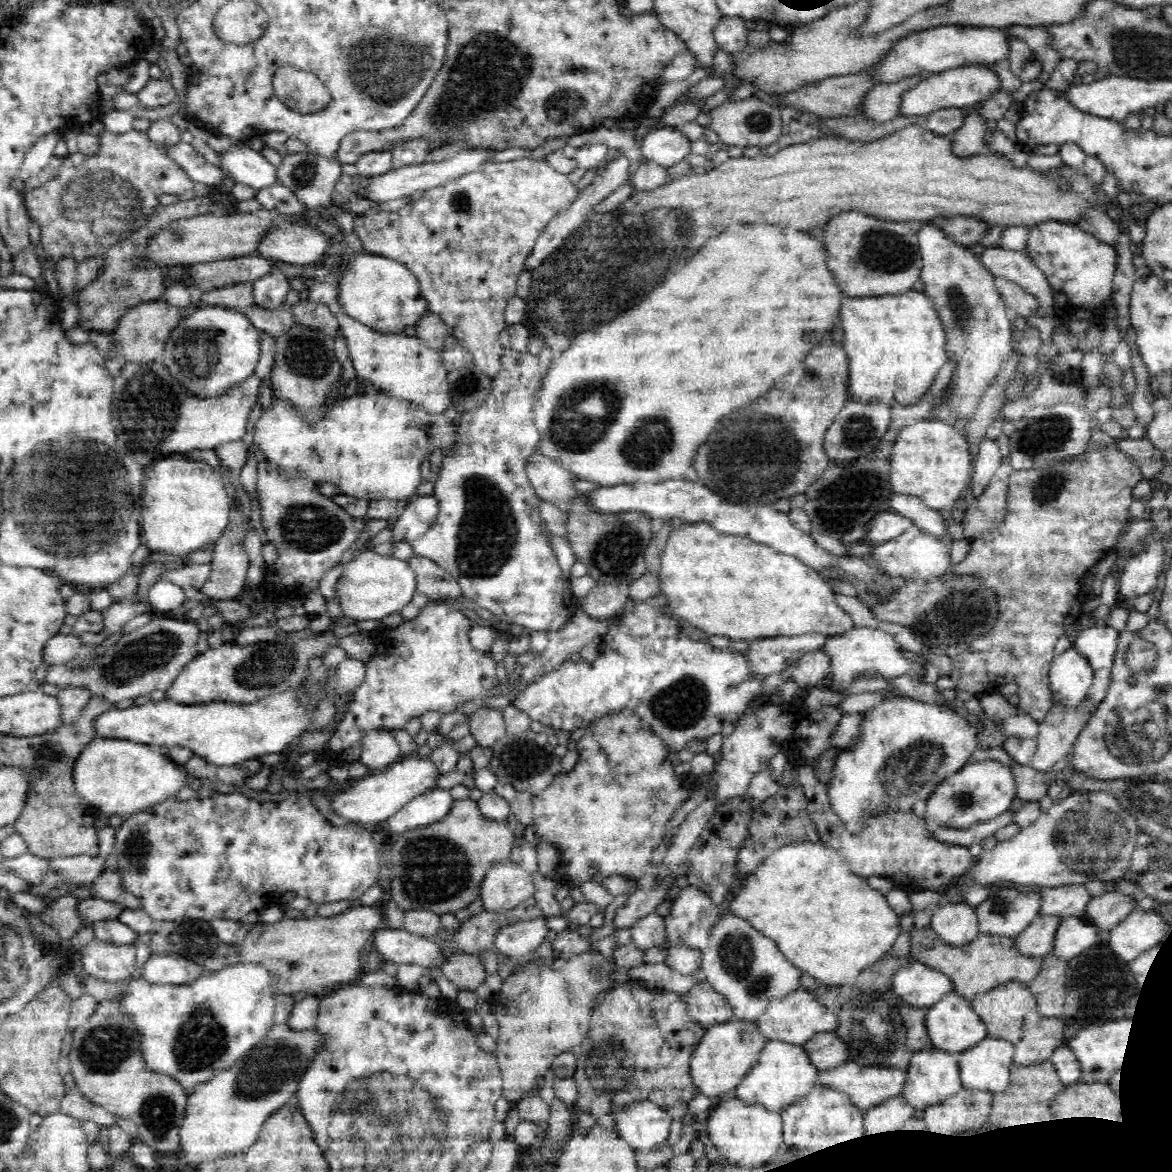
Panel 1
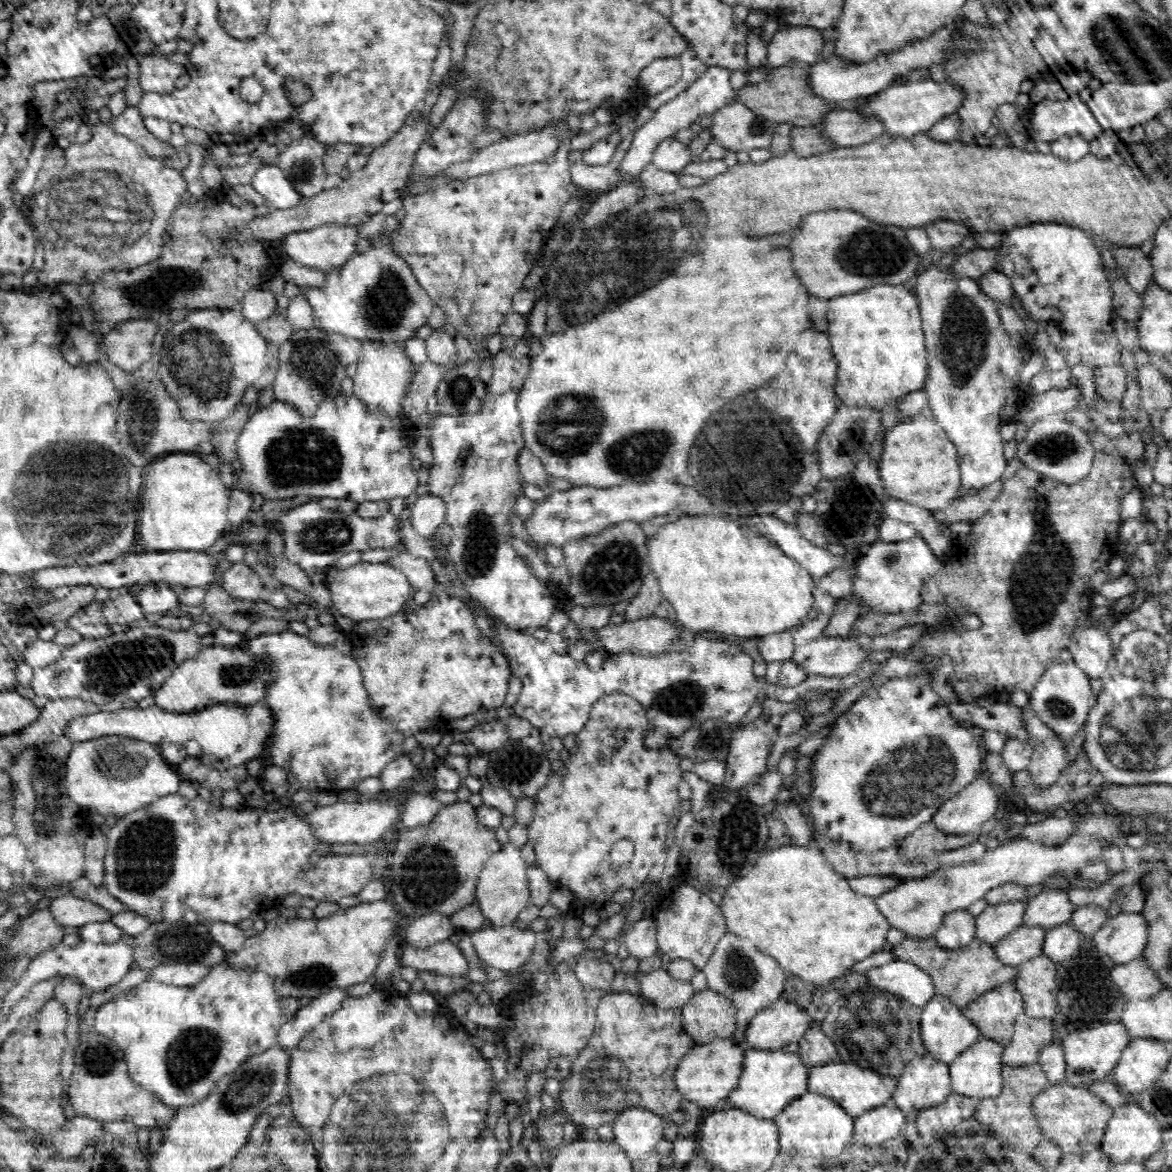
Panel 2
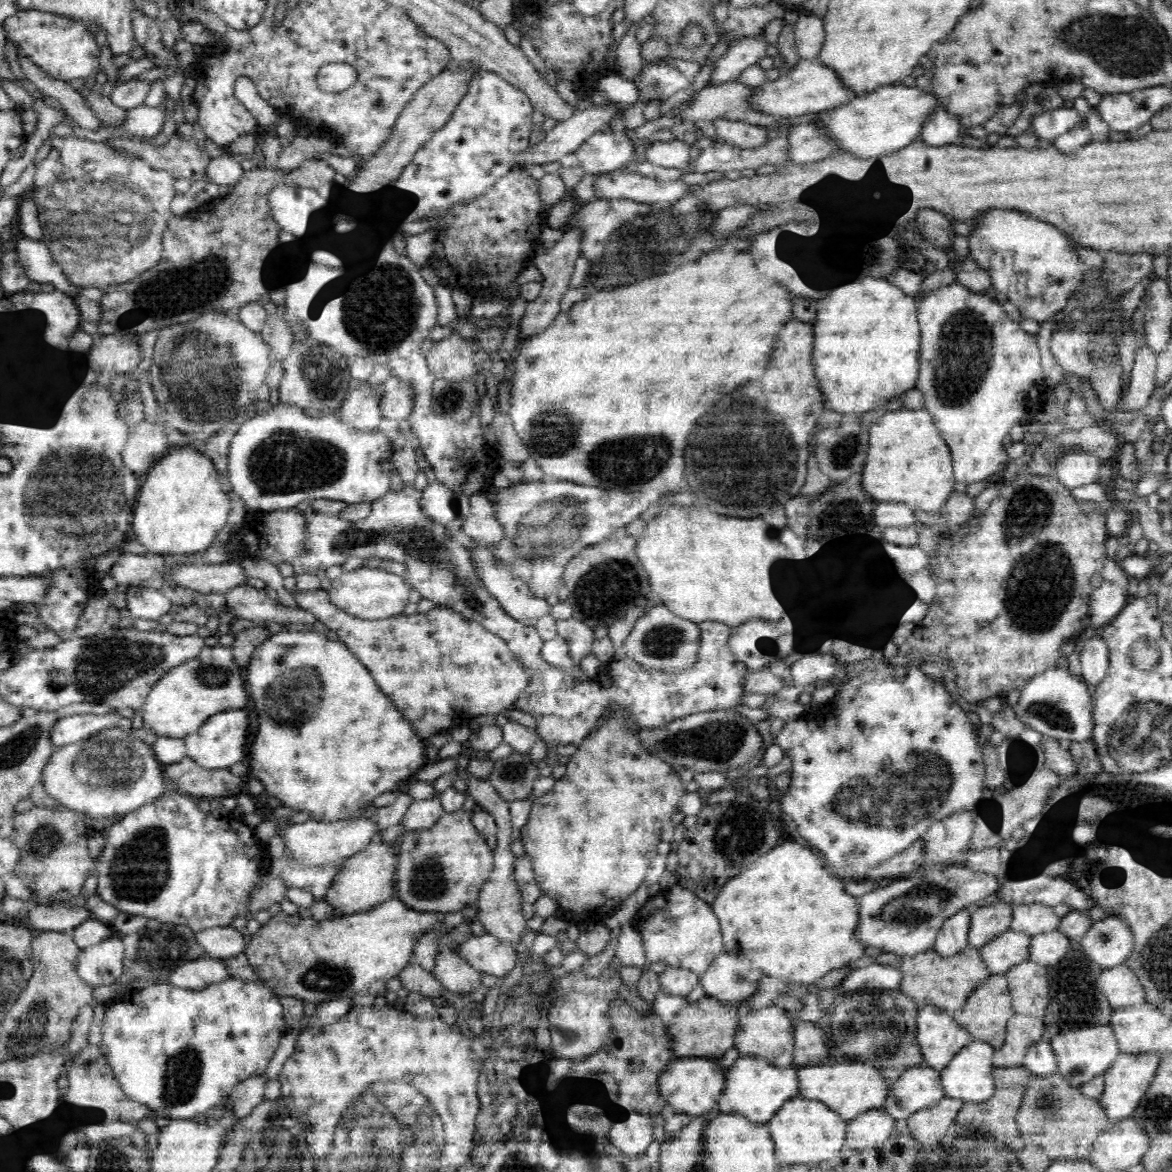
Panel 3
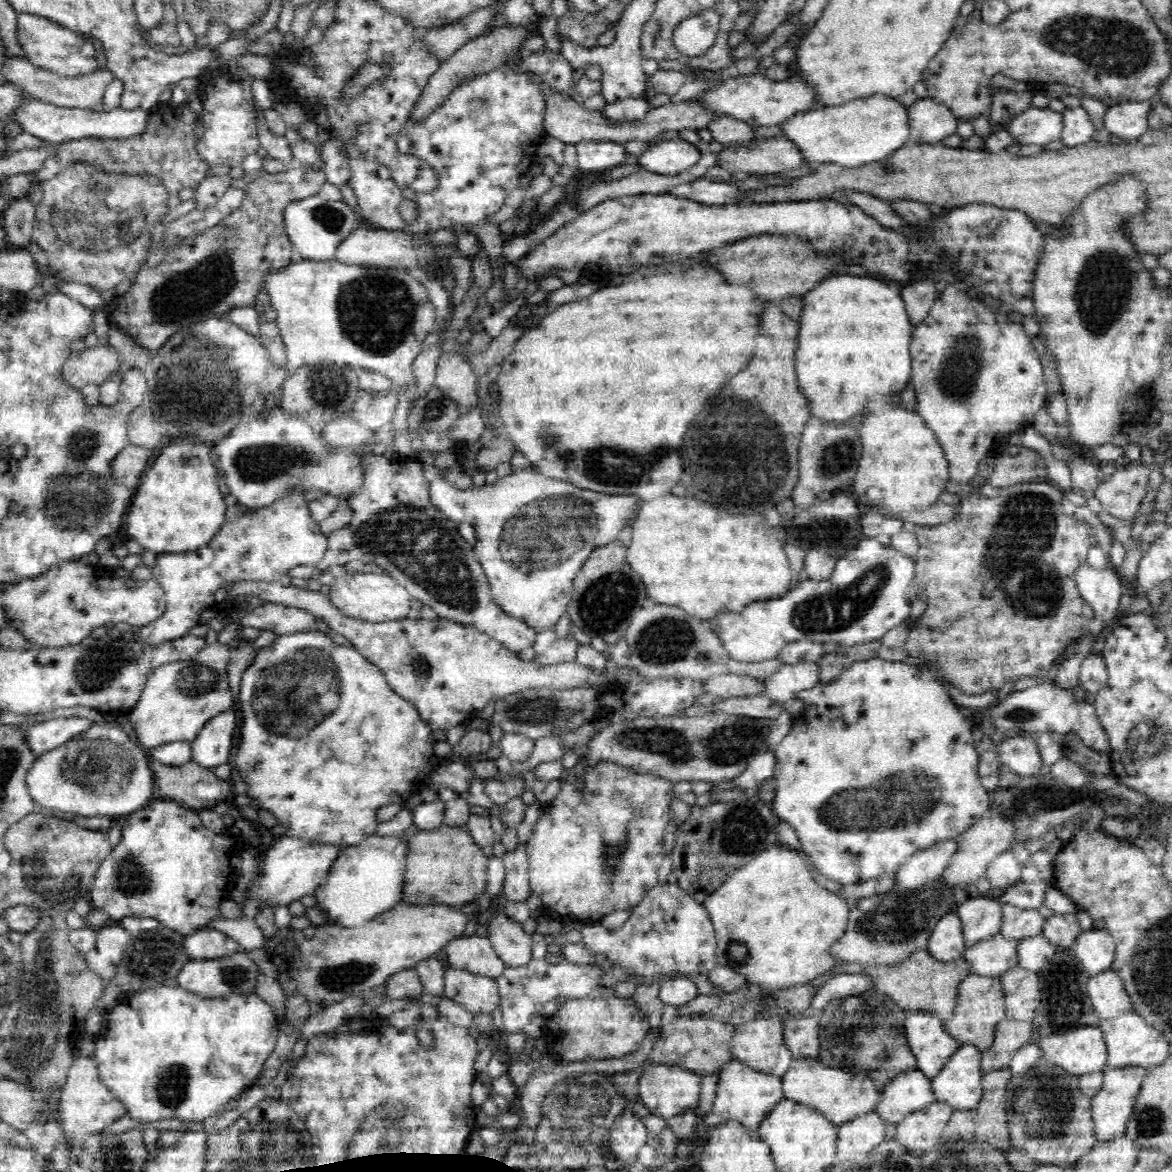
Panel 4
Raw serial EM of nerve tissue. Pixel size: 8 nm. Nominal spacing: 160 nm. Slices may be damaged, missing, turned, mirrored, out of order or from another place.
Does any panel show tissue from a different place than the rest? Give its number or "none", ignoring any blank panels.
none

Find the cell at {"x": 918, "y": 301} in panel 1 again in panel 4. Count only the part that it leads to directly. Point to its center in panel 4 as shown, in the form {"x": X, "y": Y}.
{"x": 858, "y": 343}

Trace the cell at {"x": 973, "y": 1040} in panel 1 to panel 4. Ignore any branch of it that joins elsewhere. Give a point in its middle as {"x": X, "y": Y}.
{"x": 929, "y": 1042}

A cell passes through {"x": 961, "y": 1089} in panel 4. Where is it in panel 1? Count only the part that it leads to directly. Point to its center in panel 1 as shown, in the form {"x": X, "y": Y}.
{"x": 988, "y": 1067}

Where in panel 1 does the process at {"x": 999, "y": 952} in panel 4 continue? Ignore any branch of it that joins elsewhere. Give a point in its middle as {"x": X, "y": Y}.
{"x": 1038, "y": 940}

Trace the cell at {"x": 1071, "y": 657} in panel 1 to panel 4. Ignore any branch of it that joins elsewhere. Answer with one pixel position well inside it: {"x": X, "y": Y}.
{"x": 1043, "y": 708}

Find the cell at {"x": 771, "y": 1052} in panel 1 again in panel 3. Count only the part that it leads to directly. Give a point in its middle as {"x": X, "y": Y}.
{"x": 757, "y": 1089}

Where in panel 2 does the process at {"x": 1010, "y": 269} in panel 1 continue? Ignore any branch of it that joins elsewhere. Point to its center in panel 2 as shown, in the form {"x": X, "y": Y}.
{"x": 978, "y": 262}

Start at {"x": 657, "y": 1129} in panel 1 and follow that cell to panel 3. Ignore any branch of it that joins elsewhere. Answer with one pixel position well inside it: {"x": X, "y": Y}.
{"x": 634, "y": 1133}

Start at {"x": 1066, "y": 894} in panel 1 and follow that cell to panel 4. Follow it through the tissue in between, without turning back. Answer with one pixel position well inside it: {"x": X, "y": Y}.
{"x": 1019, "y": 924}

